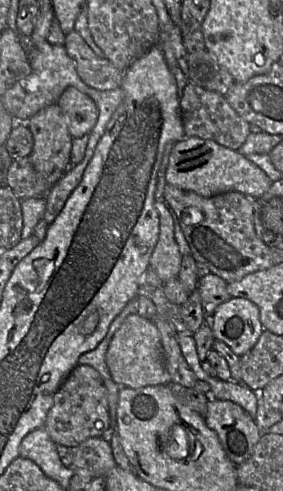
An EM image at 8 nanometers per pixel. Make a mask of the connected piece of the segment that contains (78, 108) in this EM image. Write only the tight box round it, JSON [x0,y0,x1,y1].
[57,86,99,138]

